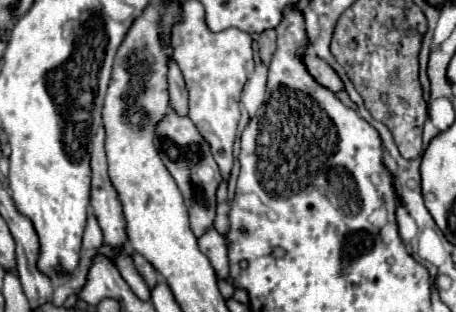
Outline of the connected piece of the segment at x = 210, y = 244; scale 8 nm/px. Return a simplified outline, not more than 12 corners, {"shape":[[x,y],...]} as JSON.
{"shape":[[210,227],[198,237],[200,251],[220,279],[228,277],[228,249]]}

